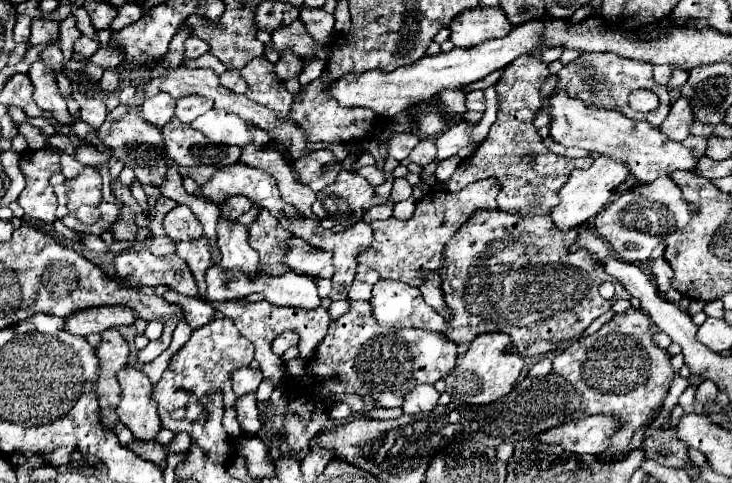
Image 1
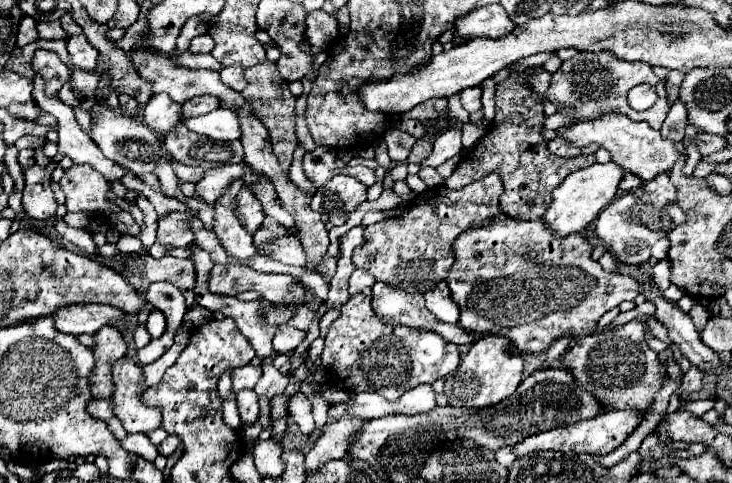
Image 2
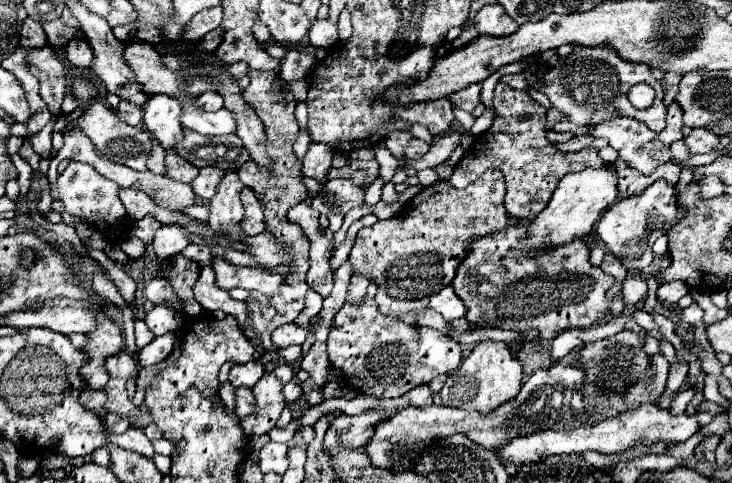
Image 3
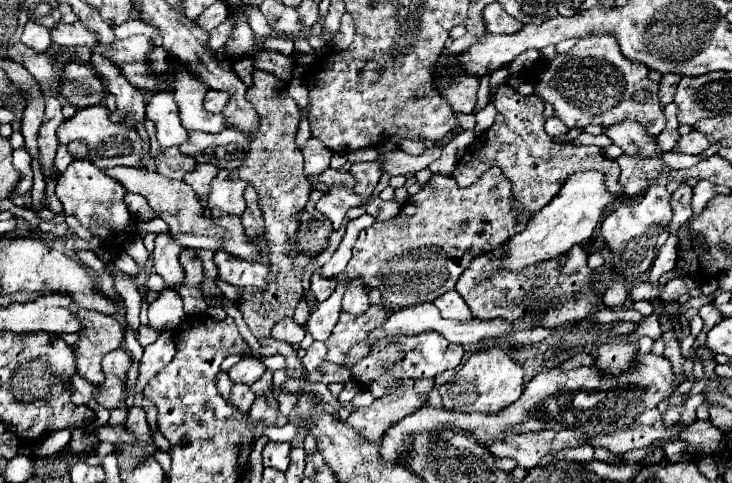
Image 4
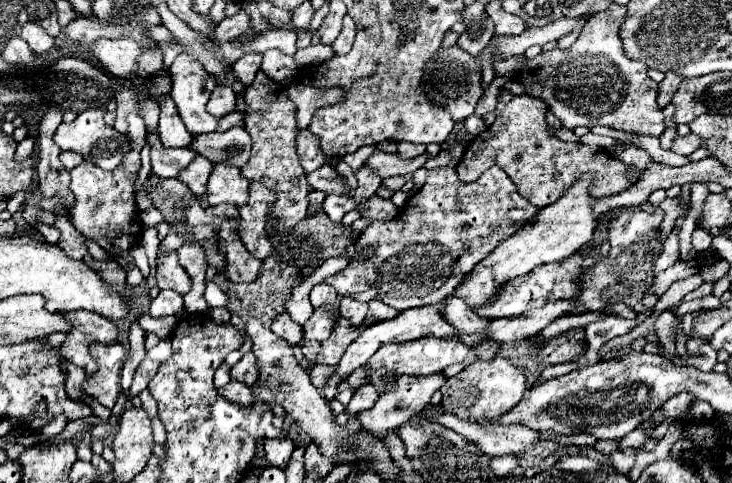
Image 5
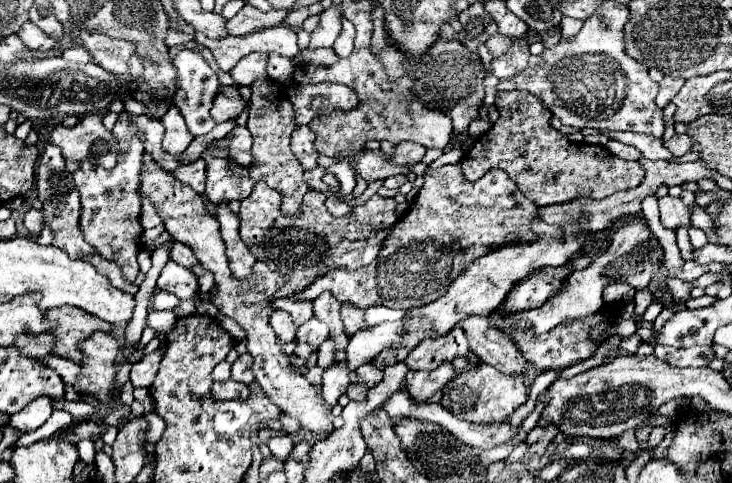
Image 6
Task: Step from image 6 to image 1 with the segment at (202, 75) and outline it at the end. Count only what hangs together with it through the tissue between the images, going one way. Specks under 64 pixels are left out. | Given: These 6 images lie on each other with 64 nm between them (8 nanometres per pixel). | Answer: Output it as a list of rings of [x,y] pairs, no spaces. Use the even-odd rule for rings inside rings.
[[[208,110],[192,122],[192,128],[200,130],[208,140],[220,146],[246,148],[246,144],[252,140],[252,128],[228,112]]]

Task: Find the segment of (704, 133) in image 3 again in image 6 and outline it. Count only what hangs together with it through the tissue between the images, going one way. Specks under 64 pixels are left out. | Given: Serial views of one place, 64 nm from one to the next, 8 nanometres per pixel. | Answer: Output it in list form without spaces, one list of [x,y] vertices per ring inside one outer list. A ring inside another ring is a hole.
[[[674,134],[672,140],[666,142],[664,146],[666,146],[674,156],[684,156],[684,154],[688,154],[688,152],[692,150],[694,140],[692,140],[692,136],[688,136],[688,134]]]

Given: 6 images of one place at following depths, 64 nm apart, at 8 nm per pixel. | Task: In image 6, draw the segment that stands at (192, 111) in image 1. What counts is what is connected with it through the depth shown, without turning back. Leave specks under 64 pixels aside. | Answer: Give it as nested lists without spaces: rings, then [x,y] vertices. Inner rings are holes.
[[[226,86],[226,88],[220,88],[220,92],[216,94],[210,114],[216,122],[224,122],[230,118],[238,118],[242,108],[244,108],[244,104],[240,100],[238,90],[232,86]]]

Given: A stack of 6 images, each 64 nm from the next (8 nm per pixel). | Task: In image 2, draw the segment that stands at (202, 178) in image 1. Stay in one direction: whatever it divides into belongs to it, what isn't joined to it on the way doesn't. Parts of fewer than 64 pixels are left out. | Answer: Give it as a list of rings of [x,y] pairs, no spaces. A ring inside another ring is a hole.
[[[172,160],[172,168],[174,168],[174,174],[180,178],[180,182],[198,182],[198,180],[202,180],[202,176],[204,176],[204,168],[192,168],[192,166],[184,166],[184,164],[176,164],[174,160]]]

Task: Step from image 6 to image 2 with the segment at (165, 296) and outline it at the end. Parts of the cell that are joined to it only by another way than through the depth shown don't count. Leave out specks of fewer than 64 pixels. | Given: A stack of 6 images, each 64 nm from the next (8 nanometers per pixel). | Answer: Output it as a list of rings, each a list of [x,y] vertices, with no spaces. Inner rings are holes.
[[[152,312],[148,316],[148,322],[146,322],[146,330],[150,332],[152,338],[160,338],[164,334],[164,328],[166,328],[166,318],[162,312]]]

